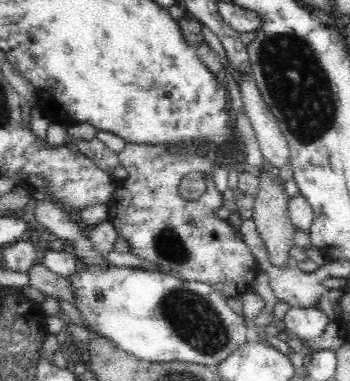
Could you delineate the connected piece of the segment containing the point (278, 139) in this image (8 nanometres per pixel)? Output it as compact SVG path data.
M246 75L236 76L235 83L238 83L236 88L240 90L240 97L254 127L265 165L270 165L273 171L287 167L291 152L286 137L280 130L278 119L263 102L254 79Z

